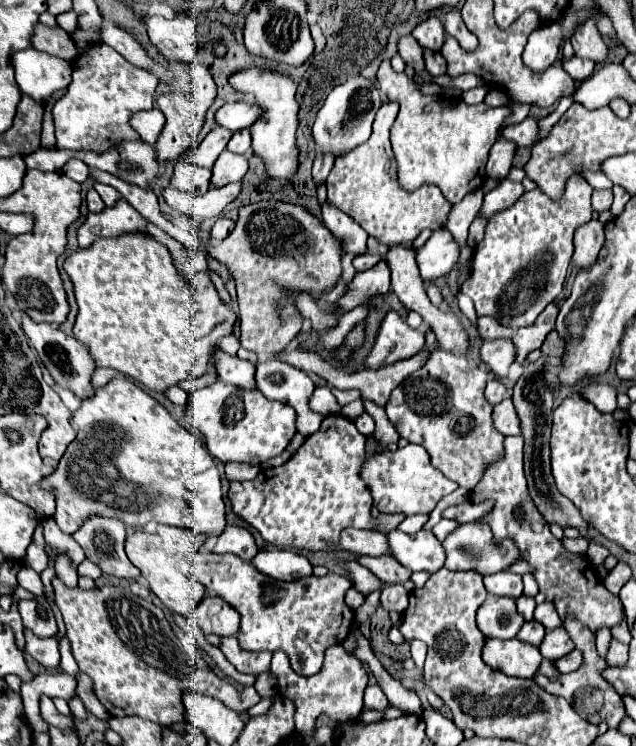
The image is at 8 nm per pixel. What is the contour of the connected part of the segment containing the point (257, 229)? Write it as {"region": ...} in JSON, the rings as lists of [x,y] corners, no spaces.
{"region":[[[91,168],[89,178],[93,182],[109,184],[121,192],[121,196],[149,222],[161,226],[165,232],[181,242],[188,250],[203,248],[217,260],[221,260],[233,274],[237,282],[239,298],[239,328],[241,328],[241,346],[259,354],[259,356],[277,356],[301,330],[303,318],[291,300],[281,308],[277,300],[287,296],[289,290],[313,290],[317,296],[327,288],[335,286],[341,278],[341,244],[333,234],[313,218],[305,208],[285,204],[285,202],[259,202],[239,210],[239,220],[235,230],[223,241],[210,239],[201,242],[193,234],[184,234],[159,210],[157,196],[151,190],[137,188],[123,182],[107,172]]]}

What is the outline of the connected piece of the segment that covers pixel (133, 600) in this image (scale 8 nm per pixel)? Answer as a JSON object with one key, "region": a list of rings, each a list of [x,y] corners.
{"region":[[[53,578],[53,588],[55,604],[63,614],[75,662],[81,672],[89,674],[97,698],[111,716],[135,714],[163,726],[187,722],[183,704],[185,690],[217,698],[231,710],[239,712],[247,710],[249,702],[253,706],[261,700],[261,696],[255,700],[253,688],[245,688],[239,694],[233,684],[217,678],[199,652],[187,654],[163,610],[153,602],[135,596],[131,590],[121,586],[103,586],[93,590],[67,588],[57,578]]]}

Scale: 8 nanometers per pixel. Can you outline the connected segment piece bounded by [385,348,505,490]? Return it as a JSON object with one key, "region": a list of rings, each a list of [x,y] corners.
{"region":[[[433,350],[421,370],[415,370],[401,382],[385,406],[389,420],[401,438],[411,444],[421,444],[437,470],[465,490],[473,490],[479,470],[495,462],[503,450],[503,434],[491,424],[491,404],[485,400],[483,390],[487,372],[457,358],[445,350]]]}

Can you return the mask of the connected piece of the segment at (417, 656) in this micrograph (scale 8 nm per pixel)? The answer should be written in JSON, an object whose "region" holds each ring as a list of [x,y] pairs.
{"region":[[[409,640],[409,646],[411,646],[411,658],[413,658],[417,670],[423,670],[423,662],[425,662],[427,646],[425,646],[421,640]]]}

